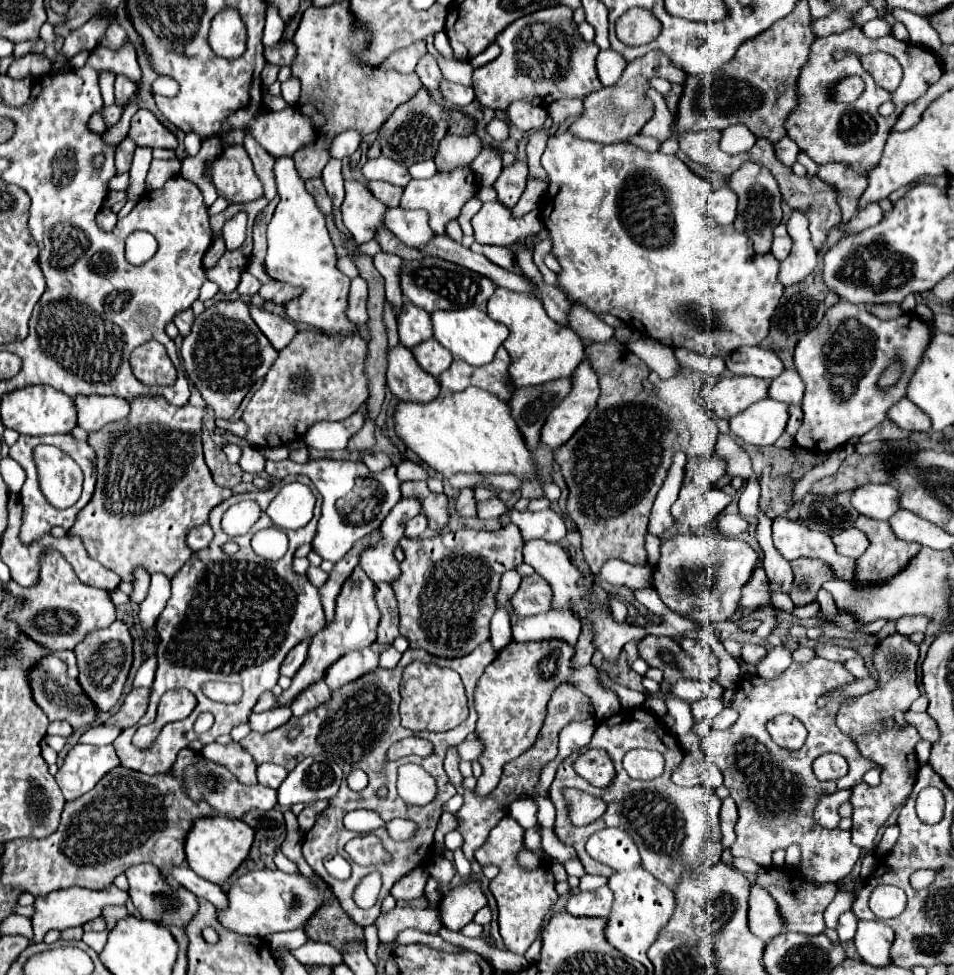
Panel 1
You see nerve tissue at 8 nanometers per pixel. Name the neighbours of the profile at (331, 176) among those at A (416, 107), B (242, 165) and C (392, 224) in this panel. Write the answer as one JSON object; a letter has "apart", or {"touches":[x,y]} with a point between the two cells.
{"A":"apart","B":"apart","C":"apart"}

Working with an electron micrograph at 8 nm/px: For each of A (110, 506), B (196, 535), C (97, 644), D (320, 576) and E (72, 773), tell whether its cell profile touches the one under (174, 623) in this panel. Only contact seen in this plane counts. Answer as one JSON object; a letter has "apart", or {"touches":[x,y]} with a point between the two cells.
{"A":{"touches":[216,505]},"B":{"touches":[211,540]},"C":"apart","D":{"touches":[310,581]},"E":{"touches":[116,754]}}

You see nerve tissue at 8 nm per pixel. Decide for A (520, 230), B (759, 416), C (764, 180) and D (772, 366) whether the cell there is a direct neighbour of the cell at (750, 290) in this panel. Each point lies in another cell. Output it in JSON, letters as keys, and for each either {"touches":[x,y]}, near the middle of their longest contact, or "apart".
{"A":{"touches":[541,219]},"B":"apart","C":{"touches":[750,240]},"D":{"touches":[743,346]}}

